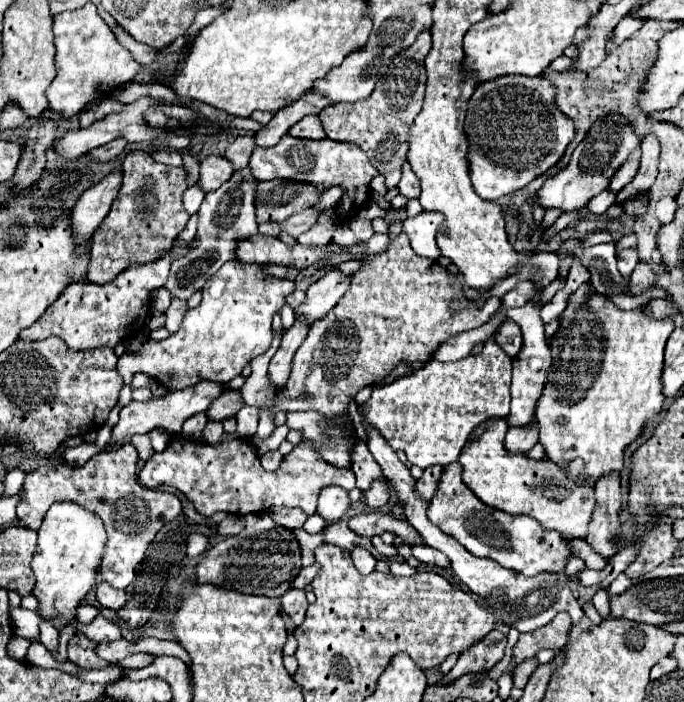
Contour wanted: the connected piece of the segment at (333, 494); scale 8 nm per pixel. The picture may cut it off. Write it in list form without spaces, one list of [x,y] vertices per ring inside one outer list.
[[[328,486],[320,492],[318,500],[318,514],[326,522],[336,522],[344,516],[344,512],[350,508],[350,498],[348,492],[342,490],[340,486]]]

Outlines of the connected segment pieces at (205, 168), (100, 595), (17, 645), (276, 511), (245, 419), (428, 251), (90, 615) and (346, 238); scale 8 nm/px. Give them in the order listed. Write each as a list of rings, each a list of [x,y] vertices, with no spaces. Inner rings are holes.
[[[206,156],[200,162],[198,186],[208,194],[218,190],[232,176],[232,164],[222,156]]]
[[[100,582],[96,588],[96,600],[110,610],[120,610],[126,602],[126,592],[124,590],[114,590],[106,582]]]
[[[14,636],[8,644],[8,654],[10,658],[18,660],[18,662],[26,662],[26,650],[28,650],[30,642],[26,638],[20,638],[20,636]]]
[[[272,508],[268,510],[268,514],[272,516],[272,520],[284,528],[290,528],[290,530],[296,530],[296,528],[302,528],[302,524],[306,522],[308,514],[300,508]]]
[[[244,406],[238,416],[236,416],[236,422],[238,422],[238,434],[240,436],[254,436],[256,434],[256,426],[258,426],[258,414],[260,410],[256,406]]]
[[[422,212],[416,218],[408,218],[402,222],[404,232],[410,238],[410,244],[414,248],[416,254],[438,260],[440,258],[440,250],[436,246],[436,230],[440,226],[442,216],[440,214],[432,214],[432,212]]]
[[[82,604],[82,606],[78,608],[78,622],[80,622],[80,624],[90,624],[96,616],[98,616],[98,608],[94,608],[94,606]]]
[[[340,226],[334,232],[332,241],[342,246],[351,246],[360,242],[350,228]]]

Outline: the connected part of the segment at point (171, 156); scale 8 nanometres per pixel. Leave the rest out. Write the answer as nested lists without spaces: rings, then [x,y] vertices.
[[[154,150],[152,158],[160,164],[166,164],[166,166],[182,166],[180,152],[158,152],[158,150]]]

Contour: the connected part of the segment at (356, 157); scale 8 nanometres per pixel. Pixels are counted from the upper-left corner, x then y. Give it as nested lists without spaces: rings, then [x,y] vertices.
[[[286,134],[276,146],[272,148],[254,148],[250,158],[250,172],[256,180],[294,180],[294,182],[310,182],[318,186],[318,190],[326,190],[332,186],[342,188],[342,198],[336,206],[336,222],[350,222],[358,216],[360,208],[366,206],[370,200],[370,180],[378,176],[378,170],[370,164],[366,154],[358,150],[356,144],[348,142],[334,142],[330,138],[324,140],[300,140],[290,138]]]

